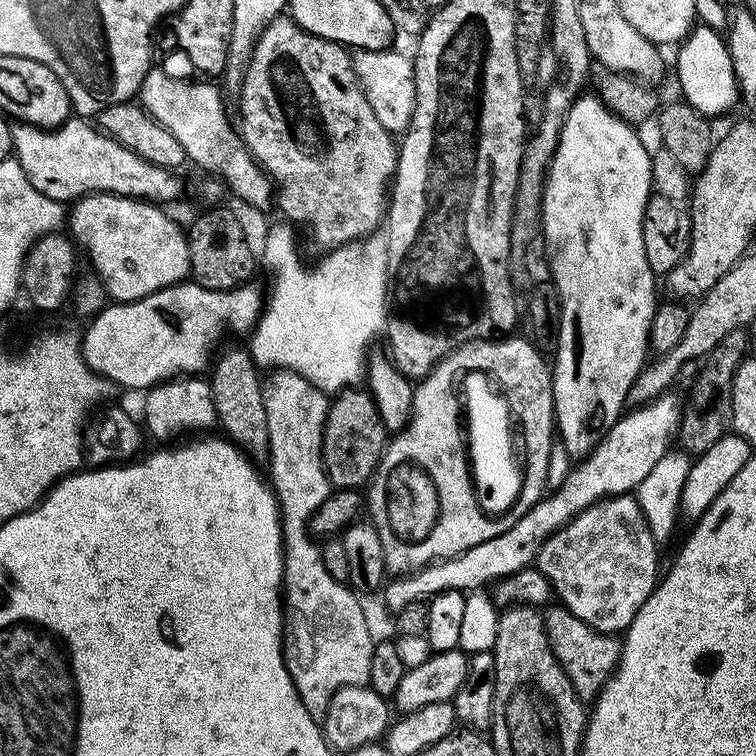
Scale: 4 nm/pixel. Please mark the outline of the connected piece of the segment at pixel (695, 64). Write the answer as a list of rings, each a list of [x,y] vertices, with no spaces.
[[[707,26],[693,27],[688,33],[688,39],[679,45],[678,51],[680,53],[676,56],[676,76],[680,79],[680,88],[684,91],[683,99],[686,103],[709,118],[730,111],[736,104],[737,93],[733,84],[736,75],[728,45],[722,39],[721,33]]]

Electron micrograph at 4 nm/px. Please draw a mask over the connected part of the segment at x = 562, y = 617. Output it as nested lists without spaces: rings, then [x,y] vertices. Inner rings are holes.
[[[563,606],[549,607],[543,613],[544,629],[548,635],[550,646],[554,650],[554,656],[566,670],[574,690],[585,702],[595,701],[596,695],[604,689],[604,684],[612,677],[620,663],[621,641],[615,635],[599,632],[586,622],[574,618],[570,610]],[[552,608],[552,609],[551,609]]]

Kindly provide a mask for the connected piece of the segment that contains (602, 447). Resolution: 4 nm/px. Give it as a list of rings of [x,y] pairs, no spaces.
[[[672,395],[657,396],[646,404],[625,411],[590,455],[571,469],[561,488],[541,498],[529,512],[518,518],[518,522],[514,522],[514,526],[502,534],[466,550],[460,556],[427,564],[411,574],[400,574],[389,579],[382,588],[389,613],[398,613],[402,606],[415,600],[431,598],[437,592],[480,590],[506,576],[512,576],[529,567],[540,553],[541,546],[559,528],[565,528],[575,516],[582,514],[582,510],[600,500],[607,500],[609,496],[623,496],[639,488],[646,474],[650,474],[650,470],[654,470],[654,466],[658,466],[660,459],[673,447],[672,439],[677,439],[682,409],[679,398]]]

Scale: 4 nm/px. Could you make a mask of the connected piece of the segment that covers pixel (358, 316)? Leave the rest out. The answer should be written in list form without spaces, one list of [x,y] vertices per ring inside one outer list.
[[[277,220],[266,232],[264,242],[262,244],[262,252],[260,248],[260,258],[262,264],[272,272],[274,278],[272,280],[272,288],[269,292],[263,307],[263,311],[251,334],[249,335],[250,345],[248,345],[248,351],[252,356],[252,360],[255,361],[259,369],[265,370],[285,370],[298,373],[299,376],[306,378],[315,388],[318,388],[326,394],[335,394],[337,392],[344,391],[347,387],[353,387],[357,385],[362,378],[363,372],[366,368],[368,360],[368,353],[366,354],[366,348],[370,342],[384,330],[387,331],[386,318],[388,316],[388,306],[390,308],[390,291],[388,285],[388,268],[389,268],[389,246],[388,236],[385,231],[377,230],[363,240],[352,241],[349,244],[341,245],[339,248],[327,253],[315,268],[308,270],[296,270],[296,260],[293,257],[296,252],[296,236],[294,234],[295,227],[285,220]]]

